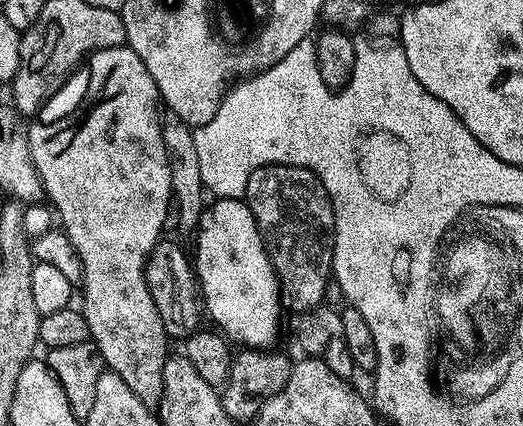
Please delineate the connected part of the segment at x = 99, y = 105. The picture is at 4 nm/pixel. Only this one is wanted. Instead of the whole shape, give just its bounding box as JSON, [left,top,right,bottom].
[28,44,172,408]

